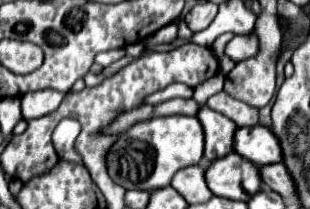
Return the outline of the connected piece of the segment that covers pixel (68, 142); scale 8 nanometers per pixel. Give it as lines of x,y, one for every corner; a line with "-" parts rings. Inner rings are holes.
61,119
61,123
53,131
53,145
55,145
55,151
59,153
59,157
81,163
81,157
73,149
77,135
79,135
79,123
75,119

